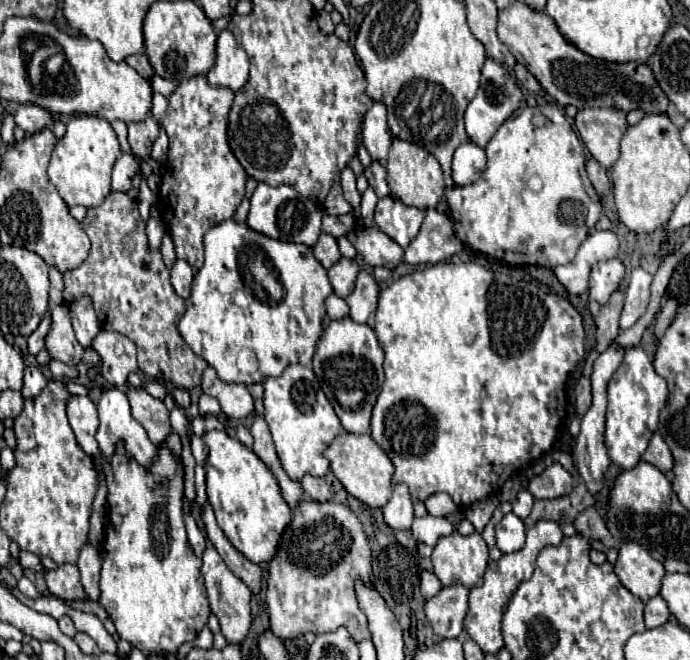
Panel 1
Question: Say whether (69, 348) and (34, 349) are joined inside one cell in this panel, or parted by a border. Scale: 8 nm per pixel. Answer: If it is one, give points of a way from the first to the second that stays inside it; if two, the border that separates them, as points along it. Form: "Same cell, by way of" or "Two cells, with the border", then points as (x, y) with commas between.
Two cells, with the border (45, 349), (44, 341), (51, 327), (50, 310)

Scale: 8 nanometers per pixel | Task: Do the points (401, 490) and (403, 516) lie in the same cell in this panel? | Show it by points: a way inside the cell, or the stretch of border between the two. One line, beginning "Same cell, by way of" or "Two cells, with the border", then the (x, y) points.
Same cell, by way of (406, 513)

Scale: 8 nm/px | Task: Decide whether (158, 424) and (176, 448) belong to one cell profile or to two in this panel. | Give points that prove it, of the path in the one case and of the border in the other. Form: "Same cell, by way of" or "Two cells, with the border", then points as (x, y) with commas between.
Two cells, with the border (161, 445), (163, 441), (166, 439), (166, 437), (170, 434), (170, 430), (172, 429)

